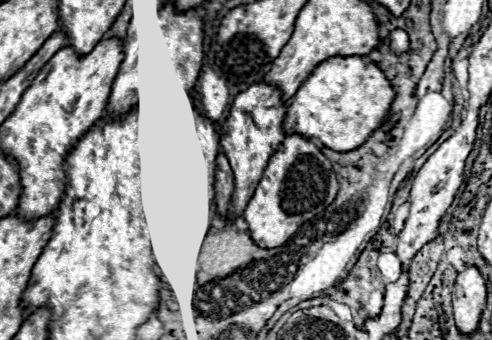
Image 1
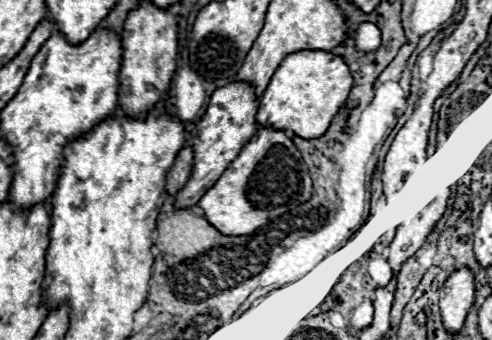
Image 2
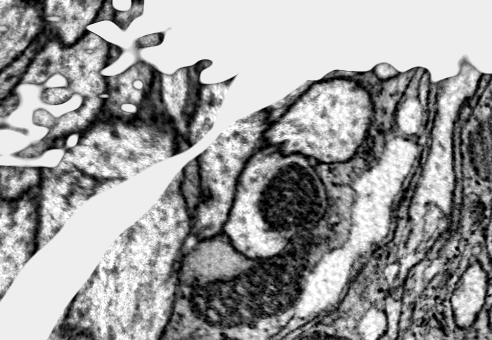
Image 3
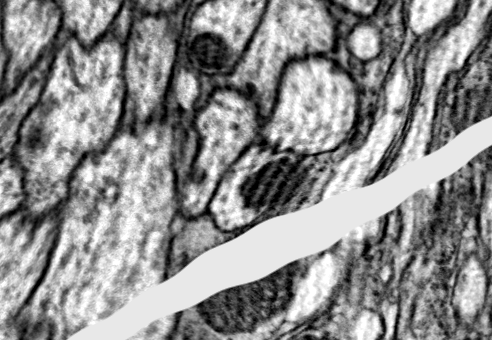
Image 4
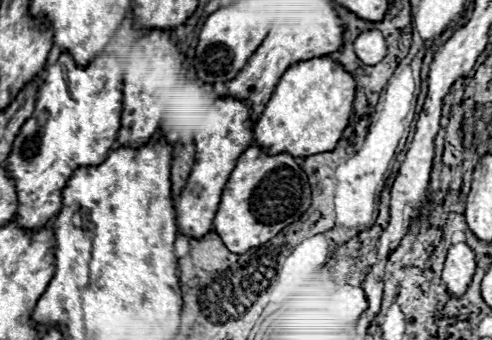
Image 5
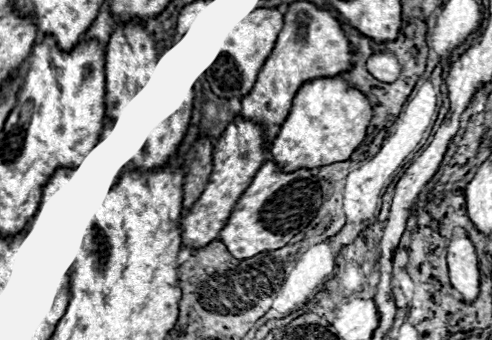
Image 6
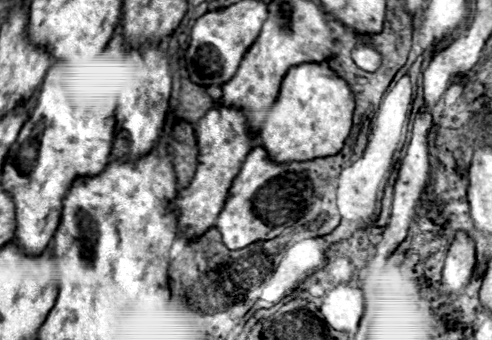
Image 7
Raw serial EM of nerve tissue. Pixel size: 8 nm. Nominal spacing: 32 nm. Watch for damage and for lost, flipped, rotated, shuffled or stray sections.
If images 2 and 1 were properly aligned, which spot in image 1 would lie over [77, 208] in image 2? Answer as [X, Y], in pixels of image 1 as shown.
[76, 224]

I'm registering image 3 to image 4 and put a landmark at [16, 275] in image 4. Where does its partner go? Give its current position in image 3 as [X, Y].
[9, 248]

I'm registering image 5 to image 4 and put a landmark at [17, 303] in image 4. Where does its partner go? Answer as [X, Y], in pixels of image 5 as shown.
[33, 295]

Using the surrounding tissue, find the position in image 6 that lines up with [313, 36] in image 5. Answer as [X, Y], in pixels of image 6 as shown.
[323, 52]

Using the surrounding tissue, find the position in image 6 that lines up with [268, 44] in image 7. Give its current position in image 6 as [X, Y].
[283, 56]

